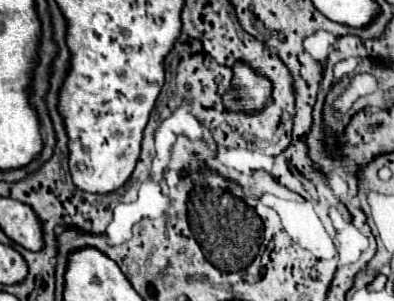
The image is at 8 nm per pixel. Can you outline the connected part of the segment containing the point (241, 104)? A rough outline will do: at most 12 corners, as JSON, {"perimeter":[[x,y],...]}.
{"perimeter":[[235,64],[229,110],[263,110],[271,82]]}

